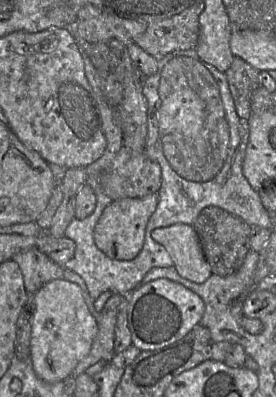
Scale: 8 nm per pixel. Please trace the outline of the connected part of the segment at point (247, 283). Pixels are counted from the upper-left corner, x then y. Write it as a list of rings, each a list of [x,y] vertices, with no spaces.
[[[249,250],[245,256],[242,266],[237,272],[229,276],[219,276],[216,274],[210,275],[210,277],[203,283],[195,283],[181,277],[174,266],[164,267],[164,268],[152,268],[143,277],[141,284],[148,283],[150,281],[166,278],[171,281],[177,282],[192,292],[196,293],[201,297],[204,302],[205,310],[200,321],[200,325],[209,329],[210,333],[213,334],[214,326],[220,321],[220,315],[222,319],[222,311],[225,309],[229,312],[229,315],[235,320],[240,321],[243,315],[243,301],[244,298],[253,290],[254,288],[254,272],[257,266],[259,254],[253,250]]]

